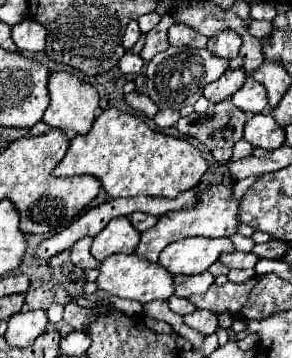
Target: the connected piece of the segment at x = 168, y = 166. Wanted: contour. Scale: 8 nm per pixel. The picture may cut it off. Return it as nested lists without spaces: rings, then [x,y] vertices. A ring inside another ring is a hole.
[[[115,107],[105,109],[87,135],[75,137],[63,161],[53,169],[59,177],[93,175],[113,199],[137,195],[175,199],[179,193],[193,189],[205,171],[205,159],[189,141],[157,133],[139,117],[119,113]]]

